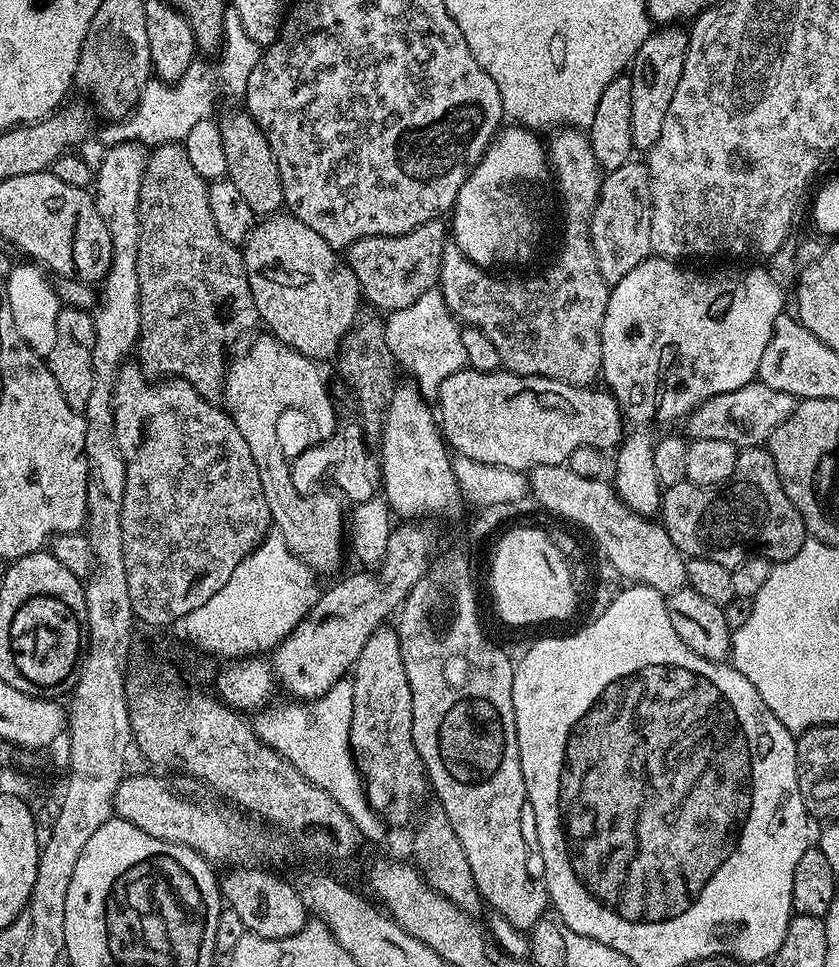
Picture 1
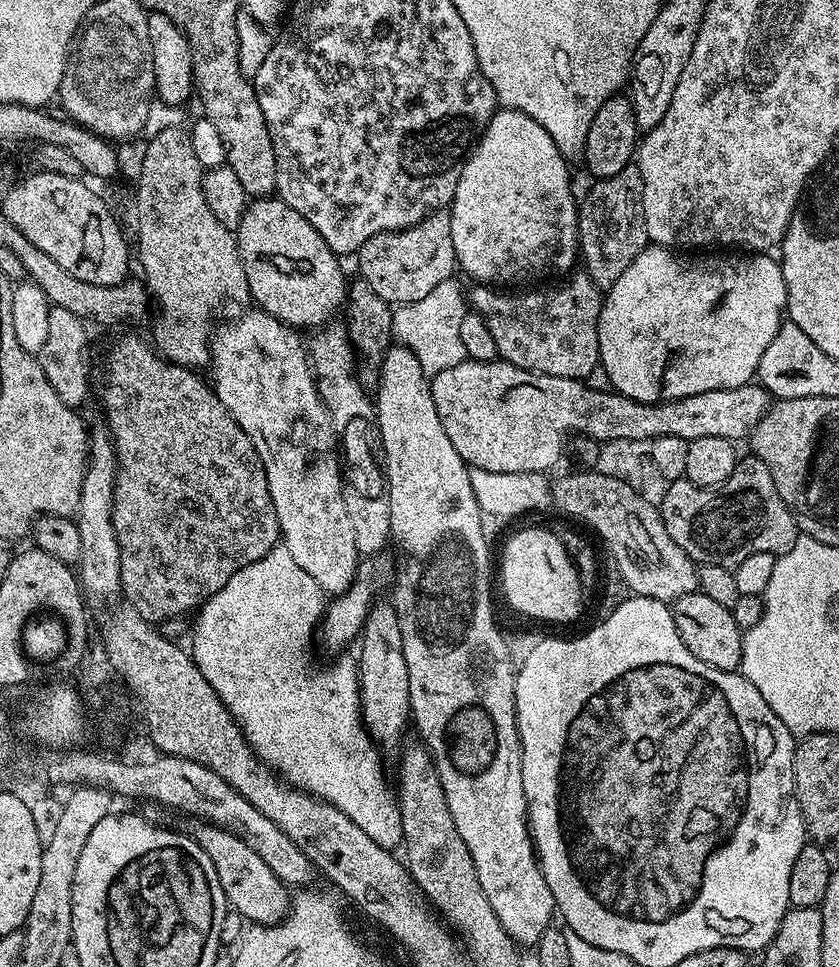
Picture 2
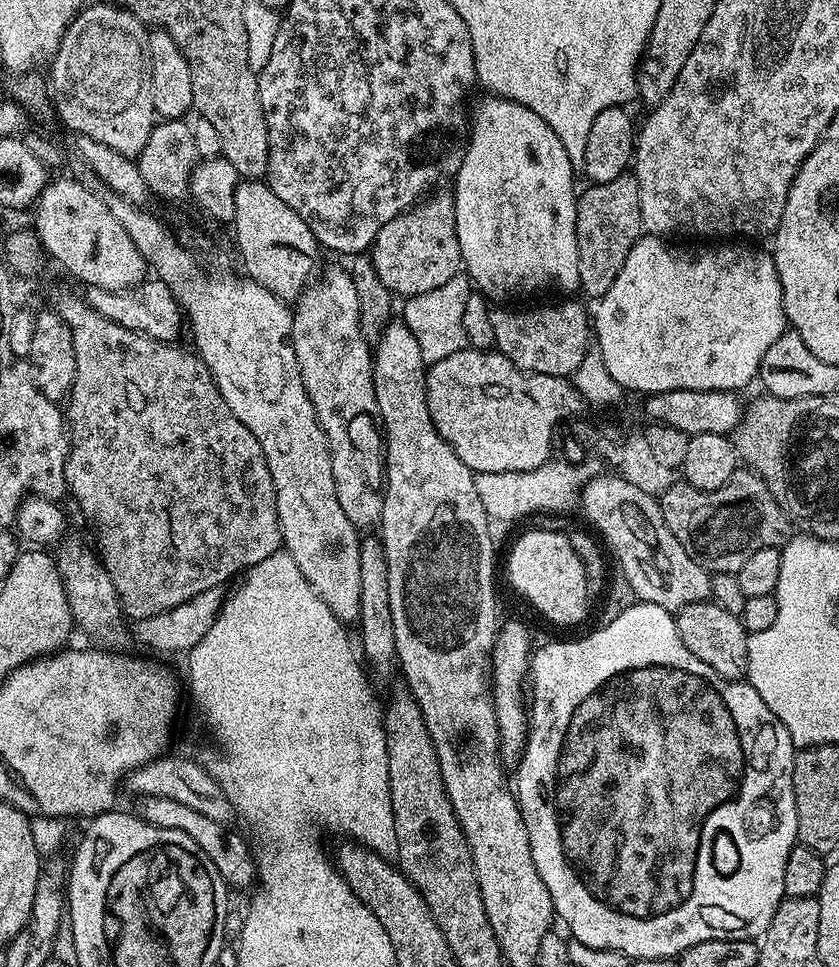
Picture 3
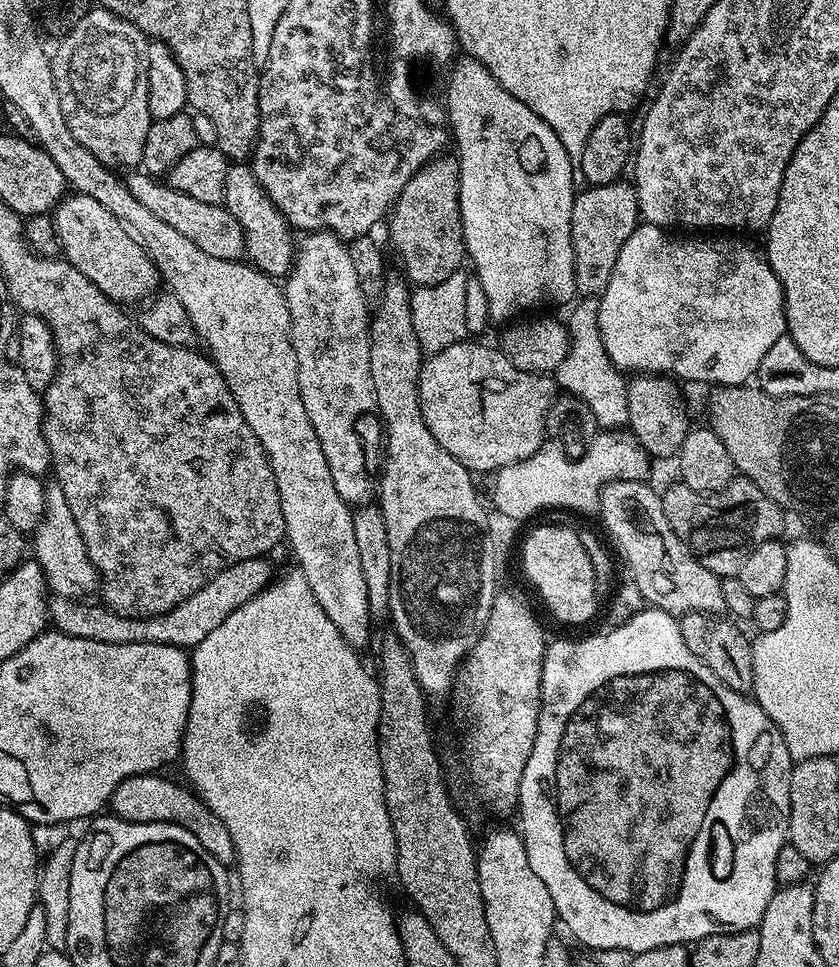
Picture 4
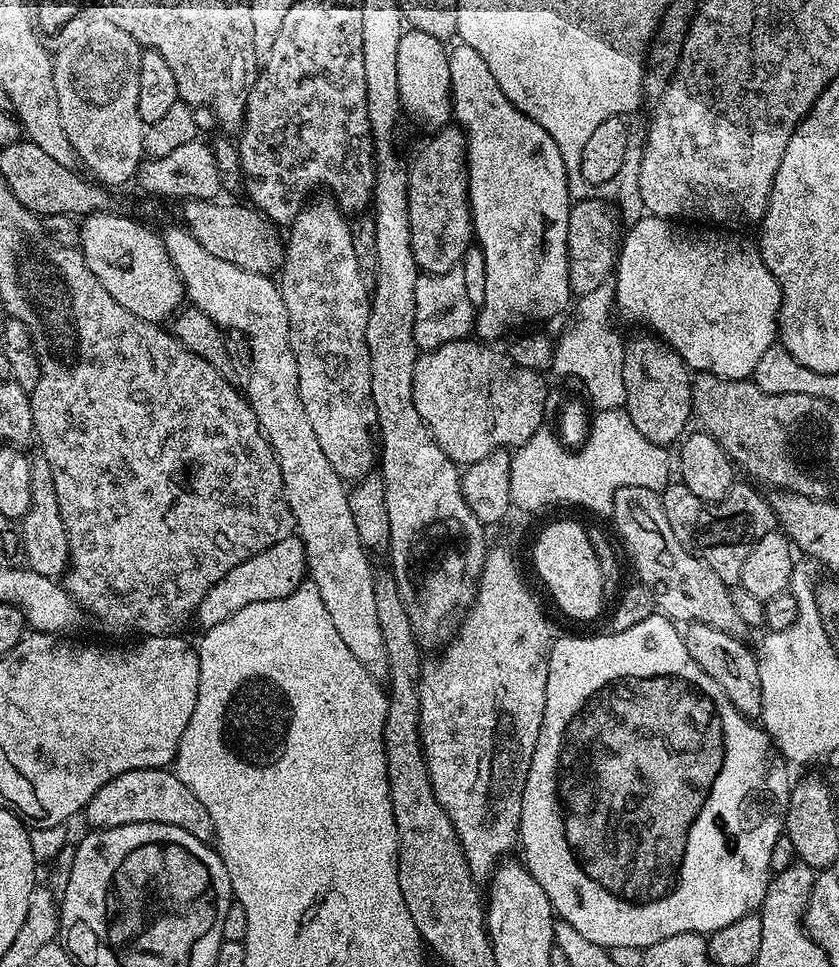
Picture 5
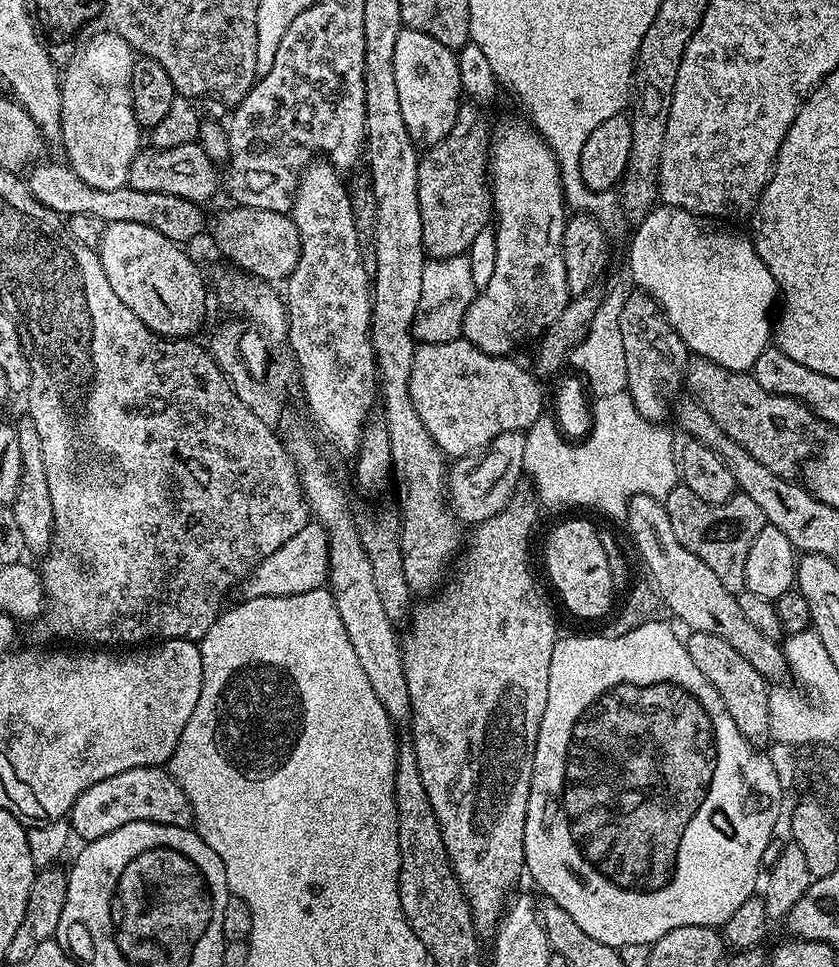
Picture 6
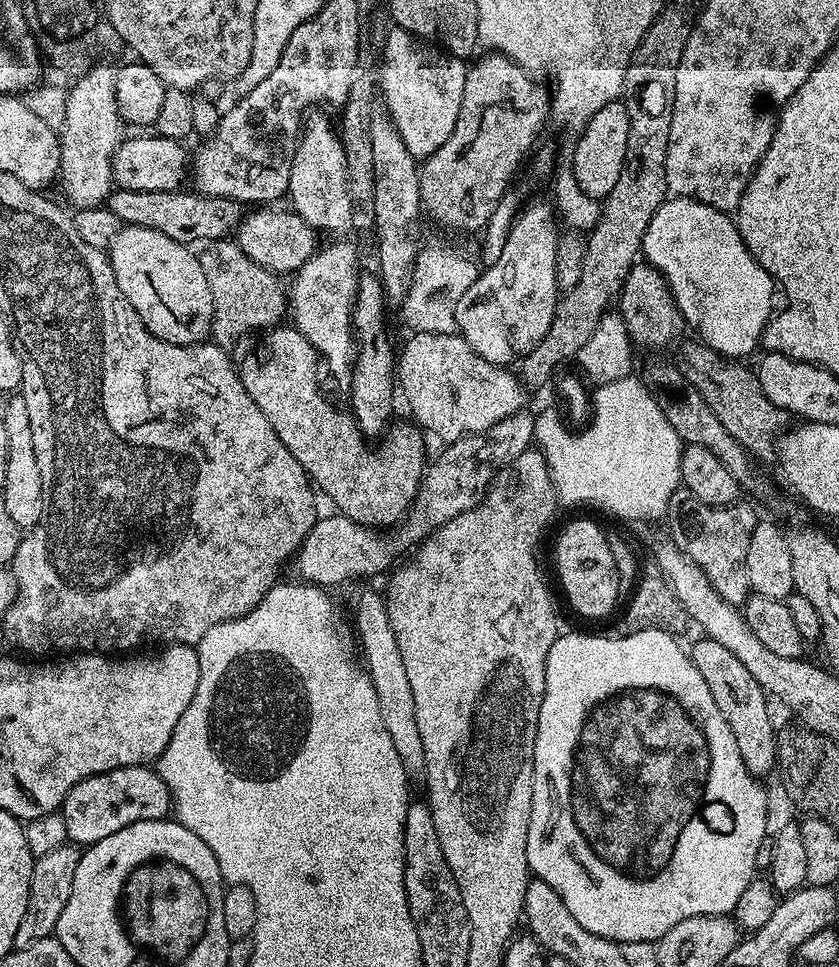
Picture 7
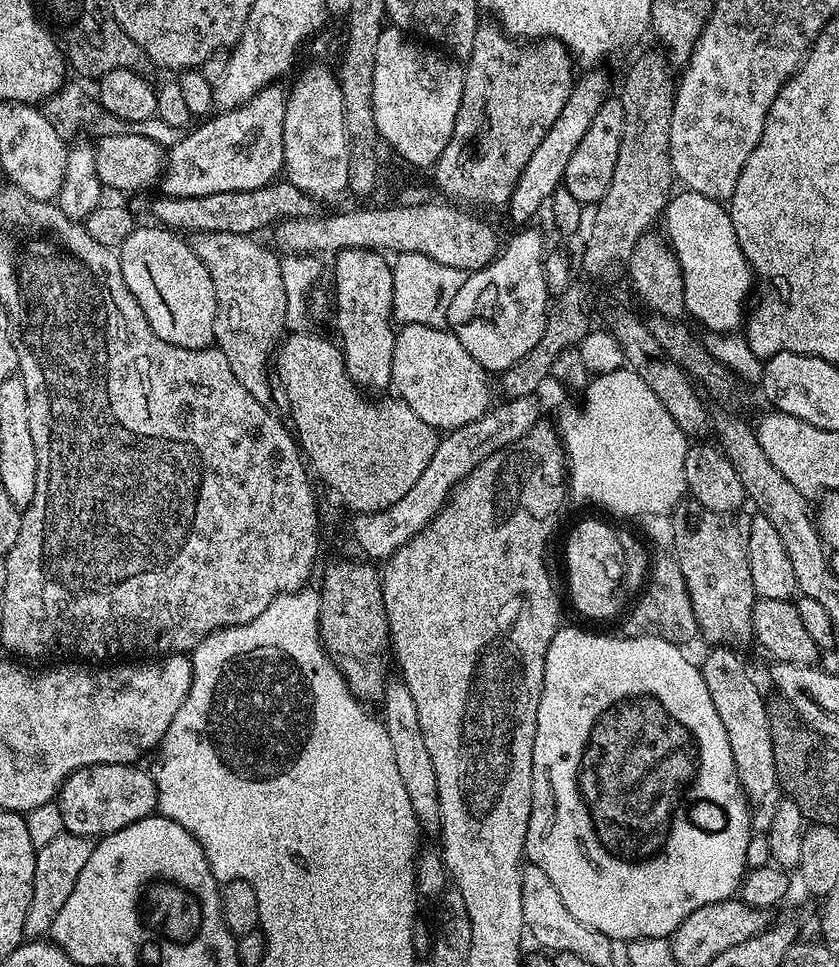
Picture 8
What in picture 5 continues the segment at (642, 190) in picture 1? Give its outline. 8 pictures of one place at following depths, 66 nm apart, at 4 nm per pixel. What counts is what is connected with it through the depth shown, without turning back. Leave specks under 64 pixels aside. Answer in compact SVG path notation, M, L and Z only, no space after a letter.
M602 198L575 201L572 205L570 218L567 219L567 256L568 285L575 297L581 297L593 291L606 277L613 275L618 259L620 245L620 229L613 210Z

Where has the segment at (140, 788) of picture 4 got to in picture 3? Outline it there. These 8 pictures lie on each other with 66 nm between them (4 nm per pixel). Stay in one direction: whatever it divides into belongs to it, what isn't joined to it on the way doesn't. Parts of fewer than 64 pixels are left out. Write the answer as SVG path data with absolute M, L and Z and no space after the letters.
M153 796L139 797L135 815L148 824L153 824L166 830L182 830L214 862L214 866L220 871L220 876L229 889L253 887L256 880L256 862L253 849L236 832L228 832L225 825L214 822L214 818L206 818L206 814L198 814L198 810L190 810L190 806L182 806L182 802L174 802L174 798L154 798Z

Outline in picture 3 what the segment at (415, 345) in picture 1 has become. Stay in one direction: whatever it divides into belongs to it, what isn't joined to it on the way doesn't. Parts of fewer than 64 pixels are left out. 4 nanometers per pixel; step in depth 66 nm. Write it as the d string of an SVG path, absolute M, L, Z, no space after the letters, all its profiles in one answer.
M457 274L450 278L450 282L438 286L438 290L426 290L426 294L409 296L403 301L404 325L408 327L410 334L414 334L425 365L431 366L434 362L450 358L450 354L469 347L467 336L462 330L462 314L465 313L466 300L473 292L474 285L467 275Z

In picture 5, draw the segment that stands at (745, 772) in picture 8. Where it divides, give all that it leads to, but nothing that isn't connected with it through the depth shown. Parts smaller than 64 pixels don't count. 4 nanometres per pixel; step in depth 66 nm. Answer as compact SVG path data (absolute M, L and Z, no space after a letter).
M690 624L683 629L684 645L690 650L690 658L722 686L726 698L734 702L741 714L749 718L759 717L762 710L762 678L760 677L760 662L755 651L752 652L743 643L741 637L731 636L722 630L714 630L714 626L705 624Z

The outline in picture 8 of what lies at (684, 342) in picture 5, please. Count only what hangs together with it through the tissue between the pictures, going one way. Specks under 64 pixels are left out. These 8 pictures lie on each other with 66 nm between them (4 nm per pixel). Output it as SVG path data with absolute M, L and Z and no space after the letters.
M680 190L680 193L673 195L667 202L667 207L662 213L662 221L664 220L663 235L666 237L672 253L676 255L676 261L680 264L680 269L684 272L684 311L690 317L693 316L696 320L701 320L708 327L707 331L712 334L732 334L743 325L746 319L746 307L744 303L748 300L748 291L754 285L754 273L752 267L748 265L748 259L742 254L742 246L738 246L738 238L734 234L734 222L730 218L727 207L721 201L711 200L706 198L706 194L698 194L687 190Z

